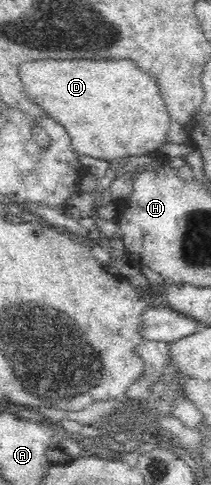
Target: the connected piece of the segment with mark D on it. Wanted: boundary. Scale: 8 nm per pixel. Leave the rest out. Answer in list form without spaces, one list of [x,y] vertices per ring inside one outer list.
[[[130,59],[116,61],[30,61],[22,63],[20,78],[24,86],[24,94],[34,104],[40,104],[46,116],[52,117],[70,134],[72,148],[77,154],[110,161],[130,156],[150,155],[158,151],[168,139],[171,116],[168,114],[160,86],[154,76],[144,72]]]

